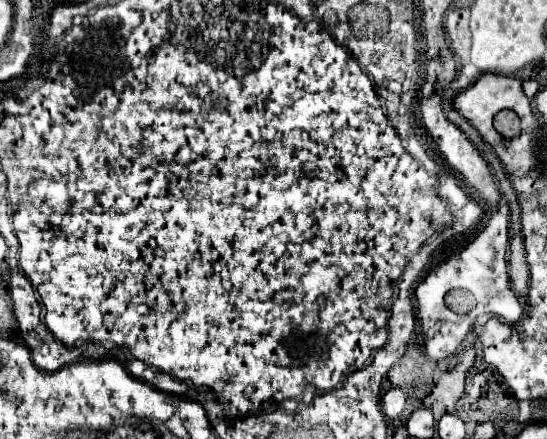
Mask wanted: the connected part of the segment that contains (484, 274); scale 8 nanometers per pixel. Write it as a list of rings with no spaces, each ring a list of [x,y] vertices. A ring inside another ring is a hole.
[[[489,219],[489,223],[479,231],[479,235],[475,235],[475,239],[455,257],[451,257],[447,263],[439,265],[437,269],[433,269],[417,287],[415,297],[417,297],[417,313],[421,319],[421,327],[425,333],[425,347],[427,347],[427,355],[435,357],[435,361],[439,361],[439,357],[447,357],[447,353],[455,353],[455,341],[459,341],[459,337],[463,337],[463,329],[471,329],[475,319],[479,315],[491,315],[491,317],[499,317],[507,323],[515,323],[521,319],[523,315],[523,307],[515,295],[515,291],[511,289],[511,281],[509,281],[509,273],[507,273],[507,243],[509,243],[509,233],[507,233],[507,225],[509,223],[499,223],[495,219]],[[455,287],[463,287],[463,289],[471,289],[471,293],[475,293],[475,313],[471,313],[471,317],[455,317],[455,313],[447,313],[447,309],[443,309],[443,297],[449,289]]]

